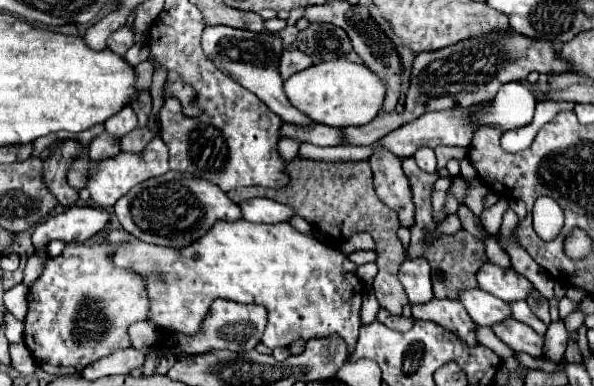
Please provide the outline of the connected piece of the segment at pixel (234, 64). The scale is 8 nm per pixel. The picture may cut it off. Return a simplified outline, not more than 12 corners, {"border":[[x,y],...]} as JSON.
{"border":[[206,26],[204,54],[284,122],[280,34]]}

